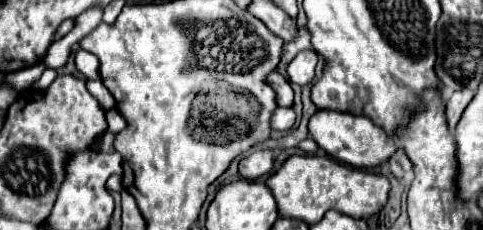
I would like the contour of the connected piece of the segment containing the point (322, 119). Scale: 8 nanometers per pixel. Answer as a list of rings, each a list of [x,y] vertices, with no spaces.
[[[317,111],[309,121],[309,133],[315,139],[315,143],[323,147],[331,157],[359,169],[377,167],[389,161],[389,157],[393,157],[397,151],[395,139],[365,115],[351,115],[341,111]]]

